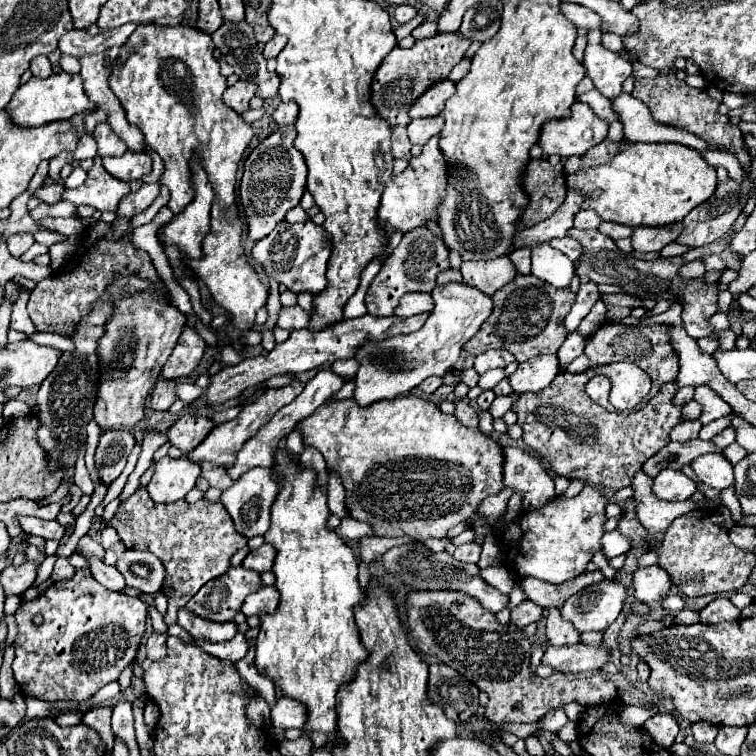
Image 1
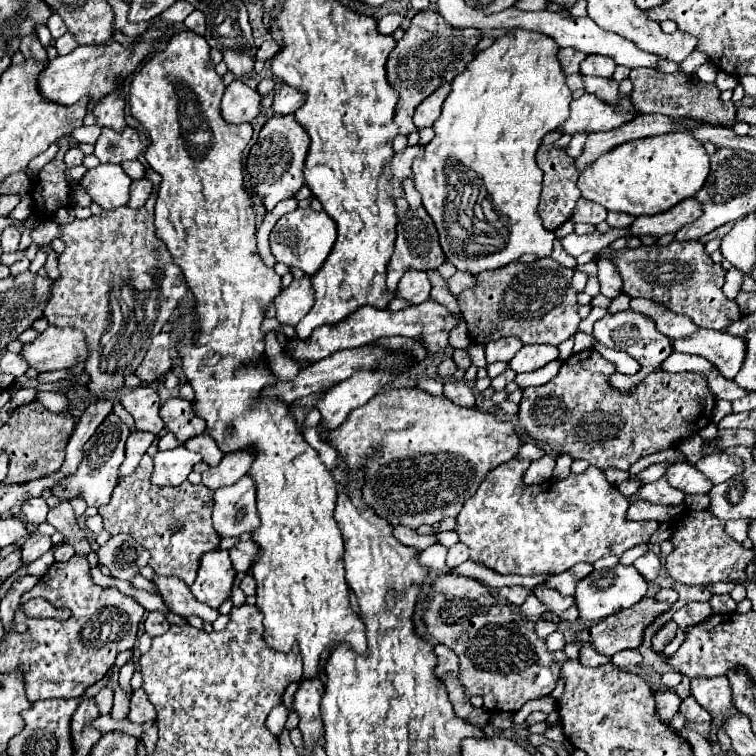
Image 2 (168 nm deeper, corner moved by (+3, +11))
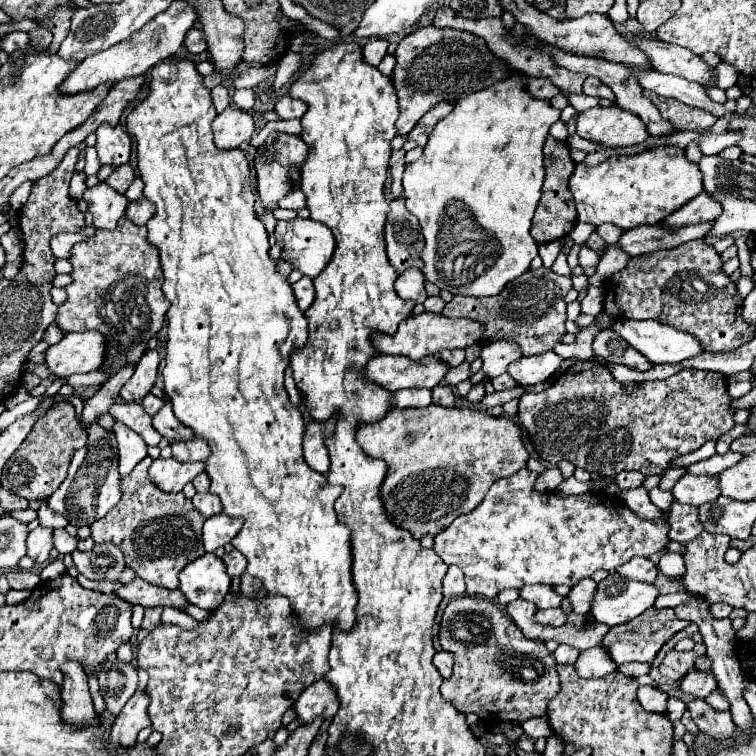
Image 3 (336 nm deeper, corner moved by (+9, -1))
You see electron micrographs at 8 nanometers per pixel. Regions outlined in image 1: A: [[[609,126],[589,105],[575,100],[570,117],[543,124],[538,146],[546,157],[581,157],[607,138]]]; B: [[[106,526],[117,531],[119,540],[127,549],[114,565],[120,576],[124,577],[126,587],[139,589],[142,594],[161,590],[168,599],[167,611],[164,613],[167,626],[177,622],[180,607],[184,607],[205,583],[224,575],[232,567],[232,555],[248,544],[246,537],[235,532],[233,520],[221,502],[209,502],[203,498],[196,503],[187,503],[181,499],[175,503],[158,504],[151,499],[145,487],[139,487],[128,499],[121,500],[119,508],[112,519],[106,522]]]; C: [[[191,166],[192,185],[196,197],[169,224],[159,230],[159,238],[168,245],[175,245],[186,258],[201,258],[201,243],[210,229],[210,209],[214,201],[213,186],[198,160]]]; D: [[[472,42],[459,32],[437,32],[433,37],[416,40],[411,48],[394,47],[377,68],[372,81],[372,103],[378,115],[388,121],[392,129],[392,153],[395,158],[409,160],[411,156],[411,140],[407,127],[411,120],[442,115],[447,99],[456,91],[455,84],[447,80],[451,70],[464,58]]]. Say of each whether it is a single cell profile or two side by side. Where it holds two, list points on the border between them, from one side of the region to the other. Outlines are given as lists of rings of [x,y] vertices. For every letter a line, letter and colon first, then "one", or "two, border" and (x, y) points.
A: one
B: two, border (127, 550), (146, 550), (159, 559), (164, 568), (161, 589)
C: one
D: two, border (446, 80), (434, 82), (408, 108), (407, 114), (412, 119)

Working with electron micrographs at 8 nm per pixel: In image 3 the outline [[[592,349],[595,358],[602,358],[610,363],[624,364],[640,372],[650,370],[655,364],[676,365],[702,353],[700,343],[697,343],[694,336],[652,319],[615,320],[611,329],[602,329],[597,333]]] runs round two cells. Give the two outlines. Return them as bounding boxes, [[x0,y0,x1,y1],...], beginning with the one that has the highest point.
[[611,319,702,365],[592,329,653,372]]

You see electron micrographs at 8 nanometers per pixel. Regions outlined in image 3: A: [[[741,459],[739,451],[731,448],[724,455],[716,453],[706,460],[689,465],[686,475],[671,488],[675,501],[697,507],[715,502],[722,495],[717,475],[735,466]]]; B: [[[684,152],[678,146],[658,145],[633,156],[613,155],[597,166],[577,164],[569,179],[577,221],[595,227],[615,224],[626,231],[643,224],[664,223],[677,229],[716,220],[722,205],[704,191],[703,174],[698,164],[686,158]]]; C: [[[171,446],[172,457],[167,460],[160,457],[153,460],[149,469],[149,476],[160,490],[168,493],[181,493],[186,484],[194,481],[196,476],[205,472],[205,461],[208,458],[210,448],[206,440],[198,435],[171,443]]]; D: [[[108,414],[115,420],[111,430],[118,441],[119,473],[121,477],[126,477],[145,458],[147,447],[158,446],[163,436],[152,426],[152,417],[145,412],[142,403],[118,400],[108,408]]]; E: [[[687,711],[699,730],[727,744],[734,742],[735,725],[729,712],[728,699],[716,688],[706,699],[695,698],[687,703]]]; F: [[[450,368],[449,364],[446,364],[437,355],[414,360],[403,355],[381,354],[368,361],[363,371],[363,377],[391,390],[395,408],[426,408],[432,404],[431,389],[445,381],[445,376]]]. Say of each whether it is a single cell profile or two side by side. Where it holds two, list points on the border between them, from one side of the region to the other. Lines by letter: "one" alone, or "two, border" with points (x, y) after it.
A: two, border (687, 473), (702, 474), (716, 475)
B: two, border (703, 191), (681, 207), (678, 207), (663, 222)
C: two, border (172, 457), (185, 462), (204, 461)
D: two, border (115, 421), (121, 421), (135, 431), (147, 446)
E: two, border (705, 699), (715, 709), (728, 711)
F: two, border (430, 389), (401, 388), (393, 393)

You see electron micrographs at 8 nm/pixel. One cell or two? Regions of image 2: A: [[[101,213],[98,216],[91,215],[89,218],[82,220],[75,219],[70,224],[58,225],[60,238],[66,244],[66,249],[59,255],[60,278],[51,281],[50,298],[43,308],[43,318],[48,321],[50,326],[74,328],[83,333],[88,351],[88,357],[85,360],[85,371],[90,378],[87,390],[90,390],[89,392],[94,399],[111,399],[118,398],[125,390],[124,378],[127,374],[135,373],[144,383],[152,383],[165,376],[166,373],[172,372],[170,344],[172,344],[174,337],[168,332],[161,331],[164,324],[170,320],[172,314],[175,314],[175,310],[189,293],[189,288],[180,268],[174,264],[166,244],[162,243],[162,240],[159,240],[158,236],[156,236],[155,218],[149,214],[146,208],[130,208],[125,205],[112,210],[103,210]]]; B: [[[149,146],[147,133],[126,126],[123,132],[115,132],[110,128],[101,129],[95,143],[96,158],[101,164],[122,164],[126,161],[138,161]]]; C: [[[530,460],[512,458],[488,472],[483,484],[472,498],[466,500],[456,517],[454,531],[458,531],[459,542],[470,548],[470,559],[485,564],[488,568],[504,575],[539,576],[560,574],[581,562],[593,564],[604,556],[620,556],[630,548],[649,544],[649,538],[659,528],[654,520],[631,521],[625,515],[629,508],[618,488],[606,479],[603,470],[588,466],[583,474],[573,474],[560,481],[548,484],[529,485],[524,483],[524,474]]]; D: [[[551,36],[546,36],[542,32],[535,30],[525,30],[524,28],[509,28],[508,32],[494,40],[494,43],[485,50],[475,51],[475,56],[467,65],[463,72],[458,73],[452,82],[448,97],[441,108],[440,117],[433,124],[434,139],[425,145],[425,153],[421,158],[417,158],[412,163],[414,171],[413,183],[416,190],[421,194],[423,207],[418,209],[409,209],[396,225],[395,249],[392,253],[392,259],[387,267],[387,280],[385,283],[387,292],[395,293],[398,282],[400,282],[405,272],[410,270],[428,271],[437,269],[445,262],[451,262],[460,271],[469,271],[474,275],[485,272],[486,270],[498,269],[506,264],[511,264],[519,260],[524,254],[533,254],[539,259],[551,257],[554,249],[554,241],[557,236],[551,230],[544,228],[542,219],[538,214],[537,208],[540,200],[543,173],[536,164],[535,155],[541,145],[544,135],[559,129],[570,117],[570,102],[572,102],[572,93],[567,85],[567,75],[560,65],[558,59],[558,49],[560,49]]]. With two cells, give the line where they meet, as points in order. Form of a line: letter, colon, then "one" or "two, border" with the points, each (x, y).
A: two, border (160, 330), (150, 341), (150, 345), (146, 349), (141, 362), (134, 370), (135, 372)
B: one
C: one
D: two, border (422, 207), (434, 224), (446, 261)

